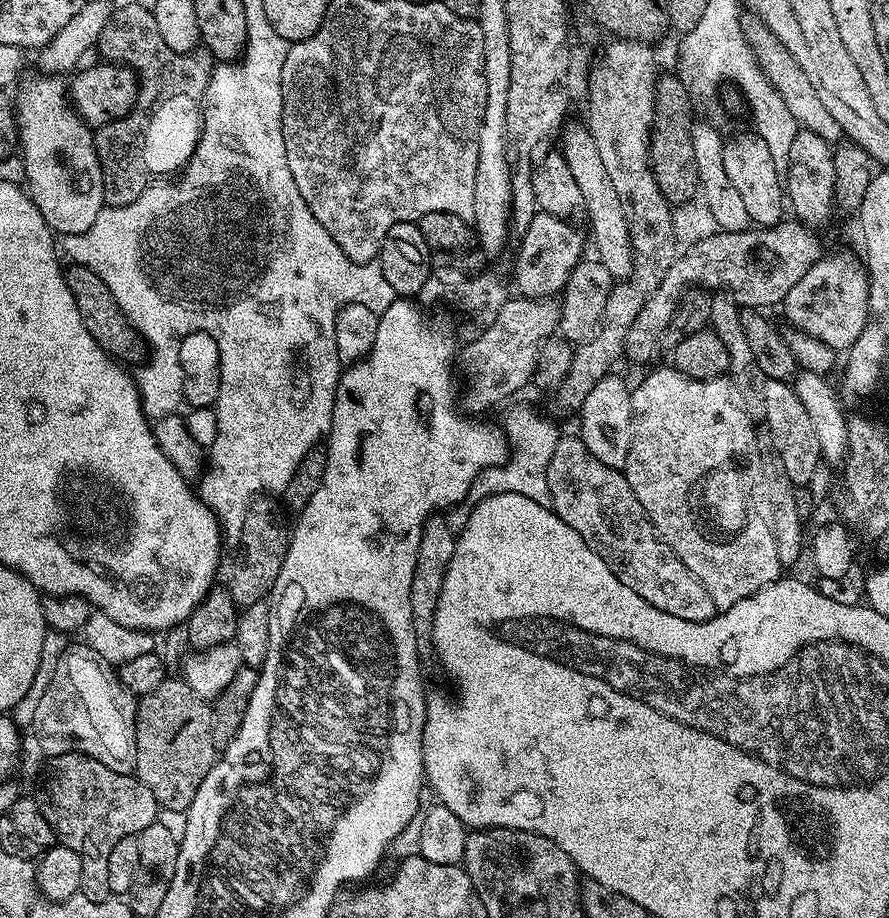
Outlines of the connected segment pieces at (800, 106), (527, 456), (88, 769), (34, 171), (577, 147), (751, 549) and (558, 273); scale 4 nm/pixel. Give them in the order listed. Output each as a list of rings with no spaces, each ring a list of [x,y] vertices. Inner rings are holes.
[[[745,15],[742,23],[744,37],[752,48],[754,58],[760,63],[760,69],[766,74],[766,78],[772,83],[774,90],[778,90],[778,94],[782,94],[782,102],[786,102],[790,114],[794,114],[797,125],[803,131],[818,134],[818,138],[829,142],[841,139],[842,131],[838,122],[830,116],[826,106],[822,106],[822,98],[818,98],[818,90],[814,90],[810,78],[806,78],[806,70],[802,70],[802,66],[798,66],[798,62],[794,62],[790,52],[782,46],[782,42],[778,42],[776,35],[760,21],[759,16]]]
[[[512,408],[502,421],[504,434],[508,438],[510,455],[503,466],[496,466],[487,473],[487,495],[499,492],[522,494],[526,498],[534,498],[534,502],[551,505],[550,486],[548,485],[548,467],[550,458],[554,458],[554,450],[558,446],[562,432],[544,416],[539,416],[532,408]]]
[[[80,752],[58,754],[47,763],[40,780],[40,793],[34,796],[36,805],[56,831],[57,841],[82,858],[79,895],[90,898],[90,902],[102,902],[112,896],[110,850],[122,838],[137,835],[146,826],[157,823],[156,799],[135,775],[118,774]]]
[[[44,74],[29,84],[21,83],[20,97],[14,100],[16,123],[20,129],[19,151],[25,166],[23,183],[30,197],[30,203],[38,206],[42,218],[53,233],[61,237],[82,234],[94,226],[94,218],[105,208],[104,179],[96,153],[96,138],[93,129],[81,120],[80,115],[70,107],[70,96],[59,75]]]
[[[565,127],[562,132],[564,161],[570,174],[574,174],[574,182],[578,182],[578,190],[582,190],[583,211],[588,212],[592,240],[596,243],[595,255],[600,263],[606,266],[606,270],[610,270],[613,279],[627,279],[632,275],[633,254],[632,243],[628,238],[628,221],[624,203],[618,198],[618,190],[614,190],[610,182],[610,174],[606,174],[606,165],[602,163],[598,146],[594,143],[594,138],[587,127],[567,128]]]
[[[675,366],[668,368],[656,368],[640,385],[632,388],[632,437],[630,438],[630,454],[623,466],[624,477],[630,482],[630,490],[642,502],[646,510],[649,522],[656,528],[657,534],[682,558],[686,570],[706,586],[706,594],[714,598],[714,606],[718,610],[733,608],[742,598],[750,598],[758,590],[762,590],[767,584],[772,584],[781,579],[782,567],[778,558],[777,543],[774,538],[774,530],[770,526],[770,518],[767,511],[752,512],[748,504],[744,504],[744,496],[748,496],[748,488],[740,488],[740,460],[748,464],[748,460],[756,460],[760,452],[752,452],[752,439],[758,436],[754,429],[753,420],[748,417],[744,410],[744,402],[740,398],[736,387],[732,385],[731,379],[721,378],[719,380],[695,380],[684,376]]]
[[[540,212],[530,222],[526,234],[519,237],[520,249],[516,252],[516,288],[525,300],[547,300],[563,293],[564,286],[568,281],[572,268],[580,263],[584,252],[584,240],[576,228],[571,228],[567,219],[552,216],[549,212]]]

